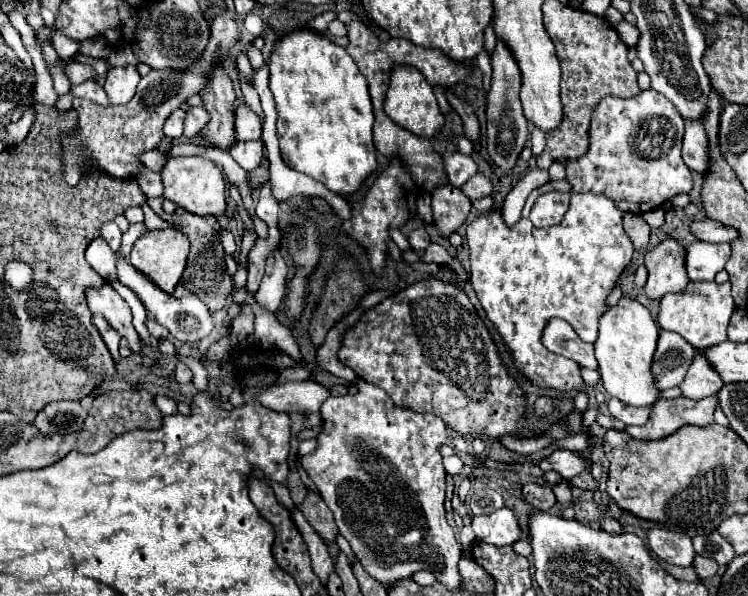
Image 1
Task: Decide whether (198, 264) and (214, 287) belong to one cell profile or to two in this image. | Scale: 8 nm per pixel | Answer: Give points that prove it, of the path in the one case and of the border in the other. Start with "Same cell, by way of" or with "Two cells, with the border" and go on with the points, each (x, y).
Same cell, by way of (203, 285)

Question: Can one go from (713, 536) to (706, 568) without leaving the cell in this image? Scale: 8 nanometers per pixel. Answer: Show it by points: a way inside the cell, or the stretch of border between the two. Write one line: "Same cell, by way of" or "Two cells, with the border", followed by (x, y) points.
Two cells, with the border (695, 554), (701, 555), (702, 557), (713, 559), (719, 566)

